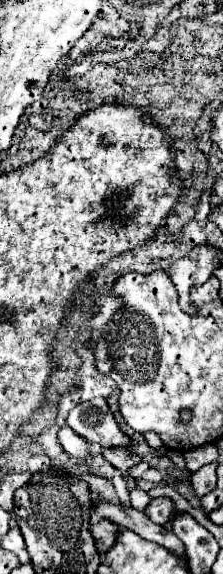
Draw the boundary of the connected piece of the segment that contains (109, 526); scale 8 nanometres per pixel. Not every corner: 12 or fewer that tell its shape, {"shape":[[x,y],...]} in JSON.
{"shape":[[98,519],[90,533],[96,549],[104,555],[114,543],[120,527]]}

